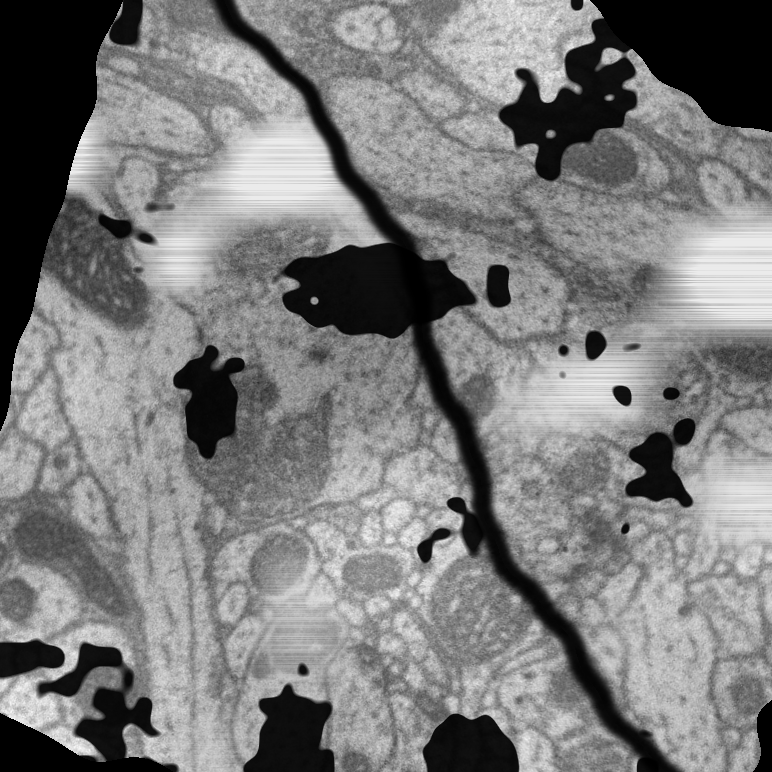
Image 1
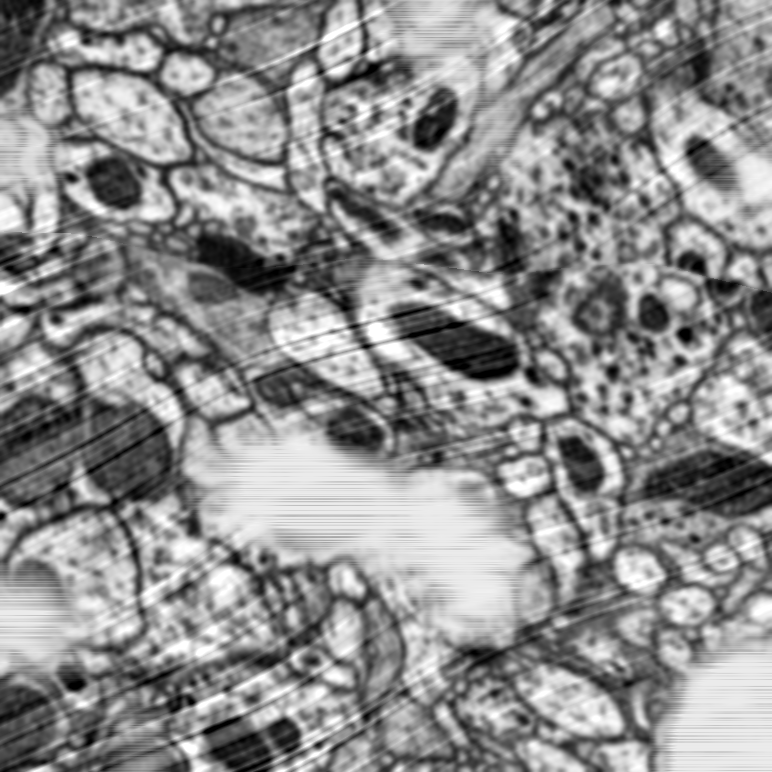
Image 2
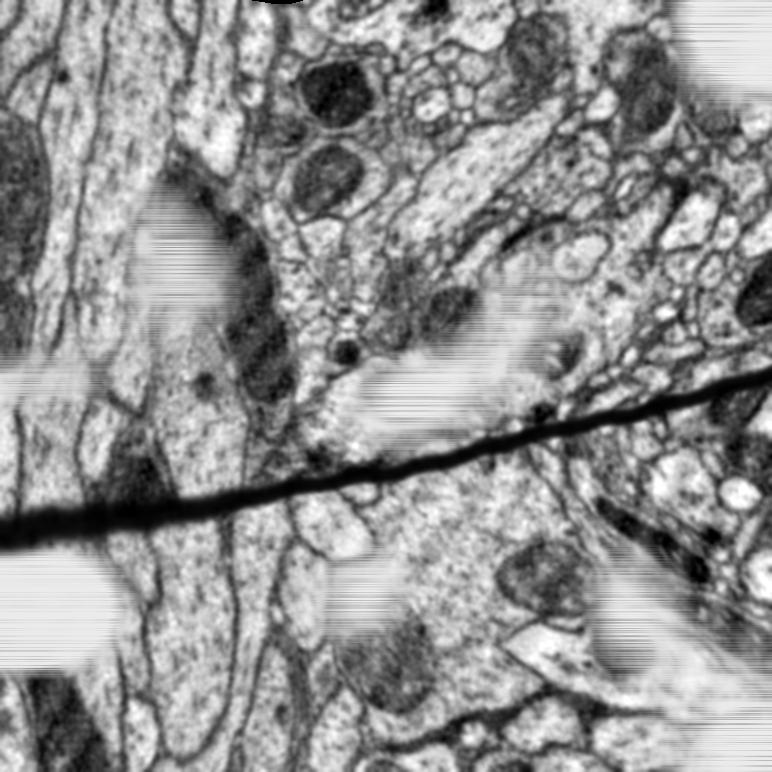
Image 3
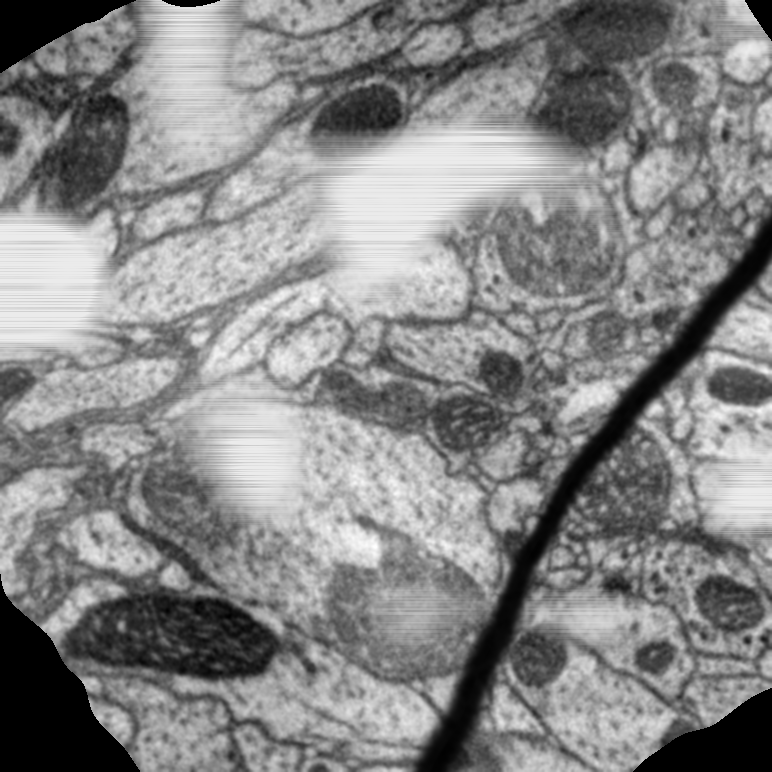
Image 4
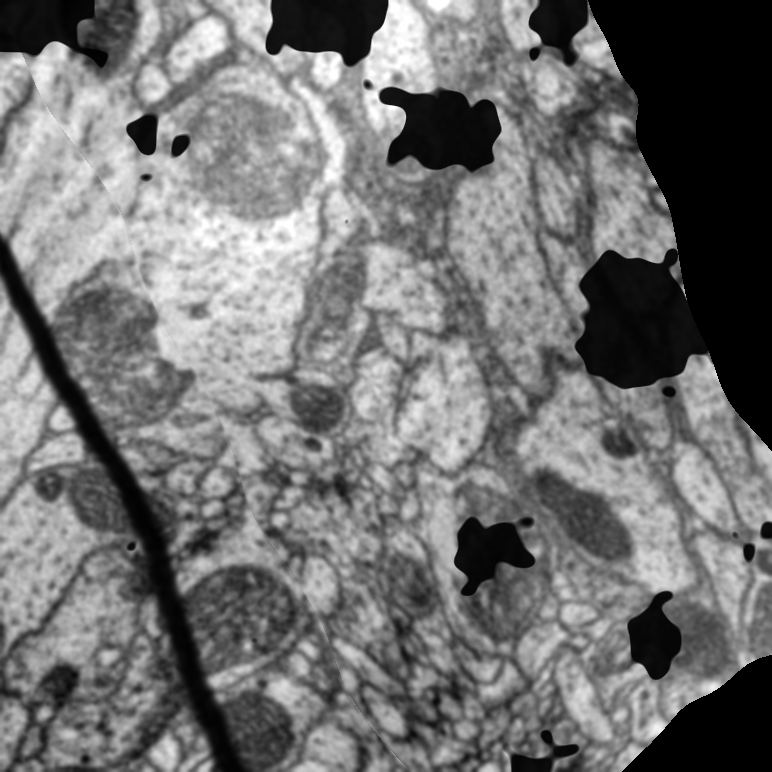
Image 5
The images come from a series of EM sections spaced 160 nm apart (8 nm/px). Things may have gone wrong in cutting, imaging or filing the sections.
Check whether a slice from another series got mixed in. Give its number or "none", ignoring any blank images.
2

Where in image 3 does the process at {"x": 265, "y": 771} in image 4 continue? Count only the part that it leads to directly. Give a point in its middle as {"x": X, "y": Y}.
{"x": 643, "y": 744}

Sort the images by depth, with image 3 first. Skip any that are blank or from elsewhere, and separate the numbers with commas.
3, 4, 1, 5

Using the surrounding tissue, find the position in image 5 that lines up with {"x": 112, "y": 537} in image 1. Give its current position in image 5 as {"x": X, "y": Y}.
{"x": 2, "y": 310}

